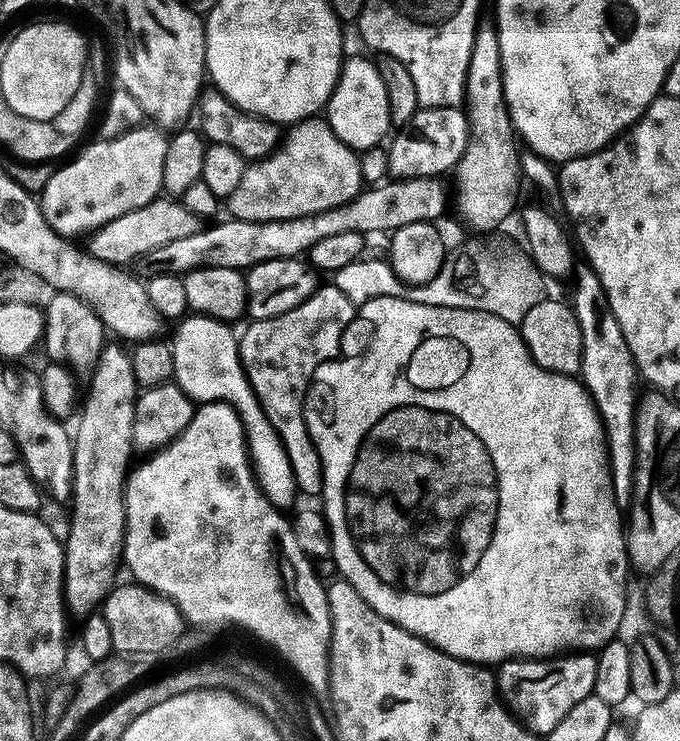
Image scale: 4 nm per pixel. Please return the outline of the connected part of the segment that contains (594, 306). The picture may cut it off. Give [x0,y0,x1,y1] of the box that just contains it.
[570,262,636,502]

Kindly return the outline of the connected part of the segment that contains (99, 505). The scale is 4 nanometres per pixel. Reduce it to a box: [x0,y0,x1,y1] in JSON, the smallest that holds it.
[64,343,138,614]

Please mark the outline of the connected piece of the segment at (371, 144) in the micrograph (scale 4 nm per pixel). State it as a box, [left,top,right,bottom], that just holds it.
[326,56,392,149]

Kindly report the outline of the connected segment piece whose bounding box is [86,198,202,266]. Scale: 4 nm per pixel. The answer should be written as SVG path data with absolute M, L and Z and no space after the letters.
M157 198L138 210L130 210L118 218L91 230L87 237L86 251L102 262L110 262L121 266L131 265L131 260L139 256L147 257L158 246L166 246L166 242L174 242L177 238L199 232L202 222L184 209L183 203L176 198Z

